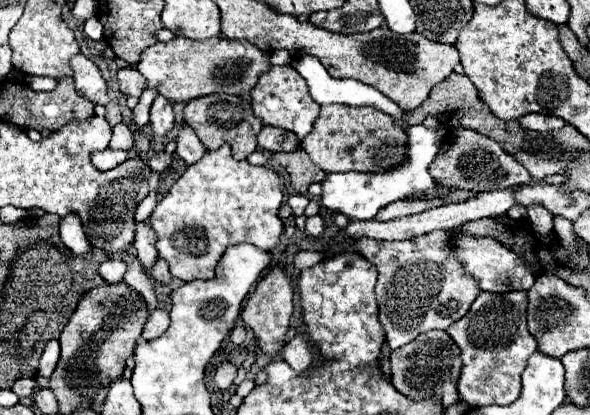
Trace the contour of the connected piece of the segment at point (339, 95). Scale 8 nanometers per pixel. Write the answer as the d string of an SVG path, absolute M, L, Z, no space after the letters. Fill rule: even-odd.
M304 56L293 62L307 82L309 94L319 104L345 104L345 106L373 106L395 118L401 108L383 96L379 90L355 79L331 78L318 58Z

